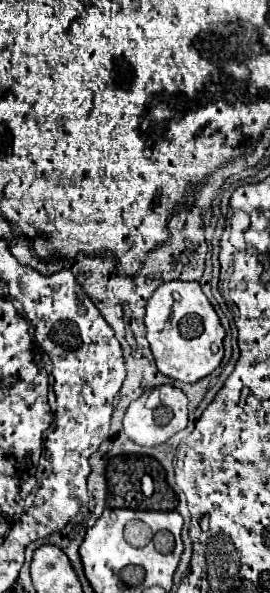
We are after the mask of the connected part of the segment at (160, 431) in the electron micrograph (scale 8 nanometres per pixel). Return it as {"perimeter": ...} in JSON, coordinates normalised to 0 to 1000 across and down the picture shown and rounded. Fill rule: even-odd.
{"perimeter":[[[593,649],[593,653],[570,656],[570,666],[585,669],[585,680],[548,680],[556,659],[526,663],[504,676],[489,676],[489,683],[474,686],[474,693],[459,700],[459,727],[467,727],[467,734],[496,747],[541,750],[541,754],[600,750],[644,730],[681,723],[689,713],[696,713],[696,669],[689,669],[689,663],[674,656],[637,653],[637,649]]]}

